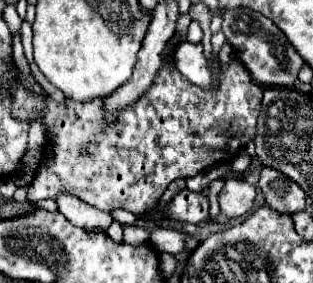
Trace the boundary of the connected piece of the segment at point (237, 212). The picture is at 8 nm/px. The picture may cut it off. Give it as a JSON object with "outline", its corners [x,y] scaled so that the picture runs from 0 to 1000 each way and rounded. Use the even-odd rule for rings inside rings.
{"outline":[[[725,629],[706,686],[700,686],[700,728],[706,756],[725,770],[770,770],[808,735],[815,707],[815,664],[789,650],[776,629]]]}

